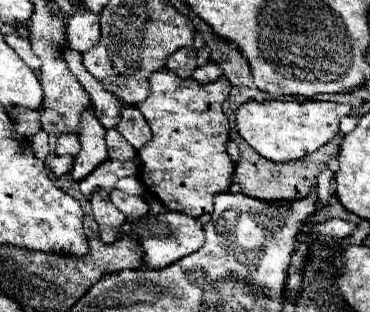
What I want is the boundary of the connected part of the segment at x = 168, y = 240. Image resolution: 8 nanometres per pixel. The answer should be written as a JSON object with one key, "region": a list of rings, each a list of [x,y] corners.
{"region":[[[165,210],[159,216],[147,214],[139,220],[135,220],[131,224],[131,236],[143,248],[143,260],[149,268],[165,268],[165,266],[177,262],[179,258],[199,250],[203,246],[203,240],[205,240],[203,226],[197,218],[191,218],[187,214],[179,214],[173,210]]]}

